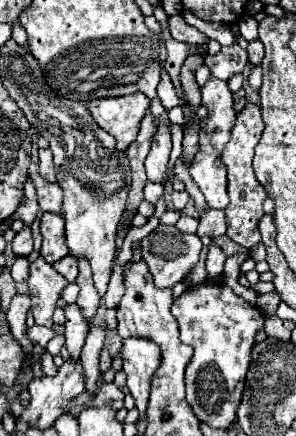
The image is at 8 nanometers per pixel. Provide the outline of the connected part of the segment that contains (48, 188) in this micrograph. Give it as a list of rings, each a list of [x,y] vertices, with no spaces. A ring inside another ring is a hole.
[[[32,172],[30,174],[36,186],[36,196],[38,196],[38,204],[42,212],[54,212],[54,214],[62,214],[62,188],[58,188],[58,184],[50,184],[46,180],[42,180],[40,174]]]

